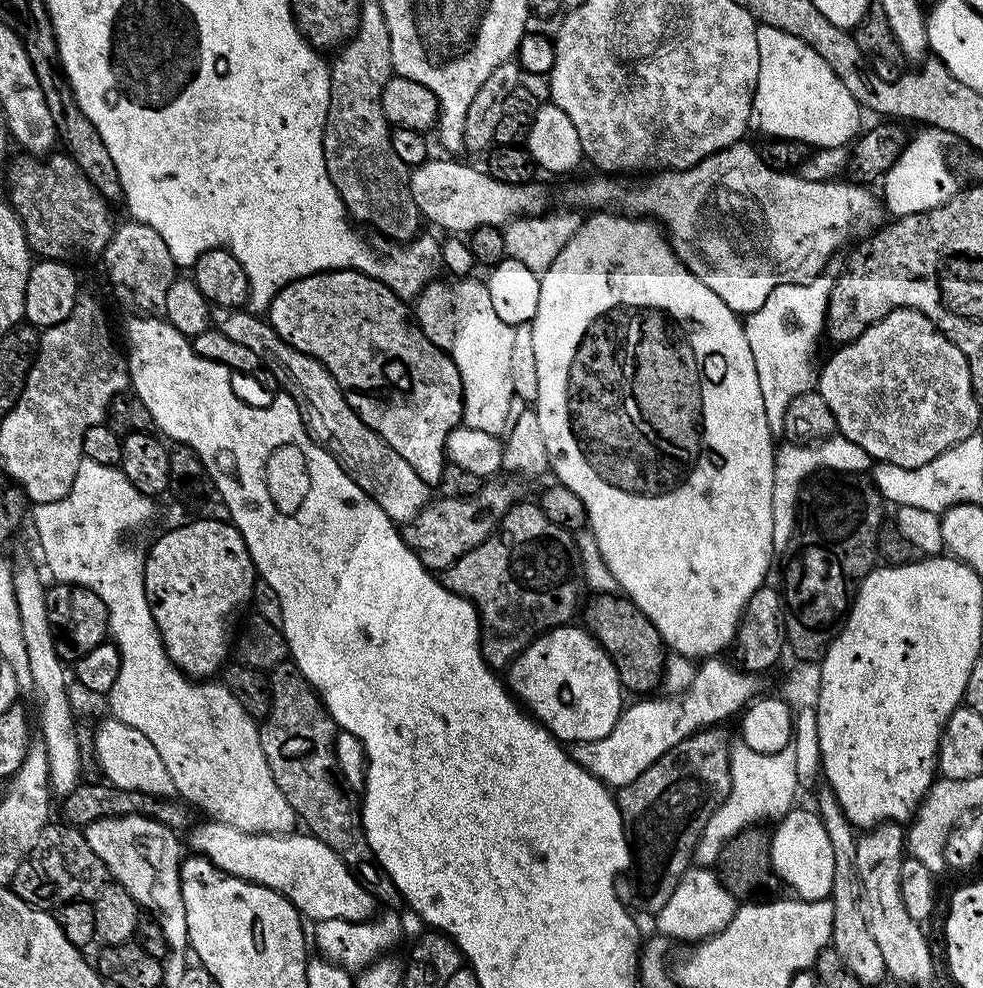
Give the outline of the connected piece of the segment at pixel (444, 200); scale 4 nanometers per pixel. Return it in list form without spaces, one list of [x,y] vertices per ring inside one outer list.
[[[430,158],[426,163],[411,169],[408,185],[412,191],[414,202],[418,206],[421,217],[440,228],[445,228],[448,234],[467,234],[473,232],[478,226],[508,226],[517,218],[527,218],[545,211],[544,188],[540,182],[531,184],[507,184],[498,182],[494,177],[489,176],[487,171],[475,168],[472,164],[463,164],[460,158],[448,158],[452,160],[436,160]]]

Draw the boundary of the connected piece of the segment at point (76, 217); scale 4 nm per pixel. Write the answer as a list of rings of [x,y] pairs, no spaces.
[[[56,150],[51,153],[52,164],[47,164],[47,159],[36,154],[19,154],[8,164],[8,189],[6,195],[12,209],[16,211],[16,217],[24,227],[24,236],[28,240],[29,249],[37,257],[46,260],[75,261],[79,252],[89,252],[96,258],[103,257],[104,248],[110,242],[114,231],[114,219],[112,220],[113,205],[82,174],[79,166],[71,160],[63,151]]]

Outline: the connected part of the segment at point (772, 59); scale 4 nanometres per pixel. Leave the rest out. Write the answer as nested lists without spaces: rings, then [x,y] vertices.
[[[759,25],[756,30],[758,38],[758,82],[756,93],[752,99],[752,114],[754,124],[765,132],[765,137],[779,138],[781,140],[798,140],[801,144],[815,146],[816,148],[833,148],[845,146],[857,139],[860,132],[858,122],[857,104],[850,90],[838,82],[838,74],[806,46],[794,34],[782,34],[782,30],[774,30],[774,26]]]

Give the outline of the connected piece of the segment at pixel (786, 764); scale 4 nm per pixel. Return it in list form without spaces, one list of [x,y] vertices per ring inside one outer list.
[[[736,738],[730,744],[730,794],[718,810],[706,822],[706,830],[696,843],[694,860],[700,864],[715,865],[720,852],[742,830],[759,825],[760,820],[778,822],[787,812],[791,812],[796,800],[796,787],[800,784],[800,768],[796,765],[795,743],[788,744],[781,752],[762,754],[750,750],[742,738]]]

